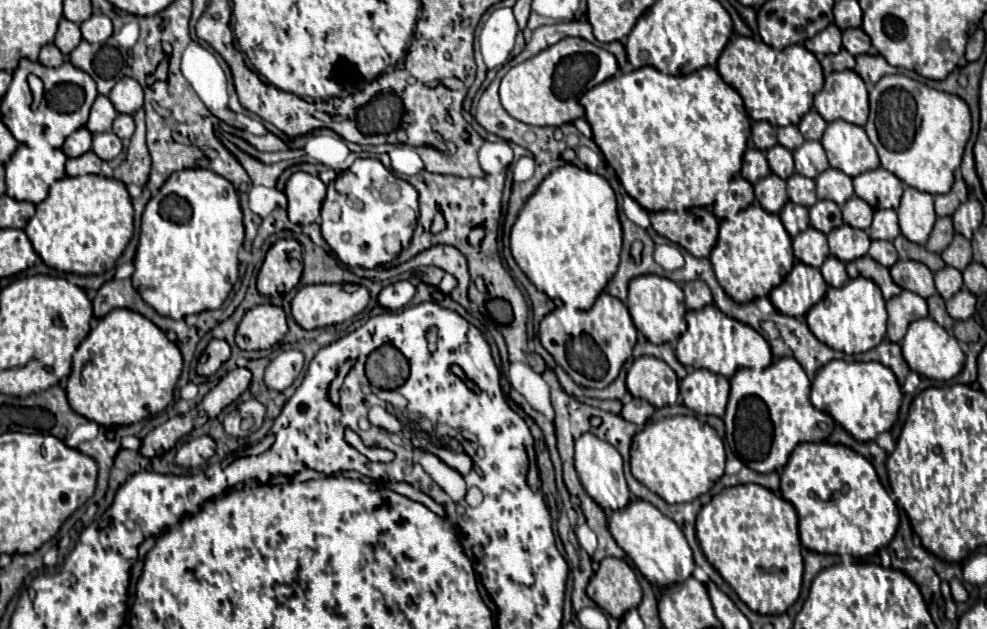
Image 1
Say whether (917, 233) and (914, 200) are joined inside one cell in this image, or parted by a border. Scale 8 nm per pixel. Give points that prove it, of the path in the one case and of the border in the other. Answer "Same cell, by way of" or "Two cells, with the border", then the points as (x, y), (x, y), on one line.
Same cell, by way of (909, 223)

